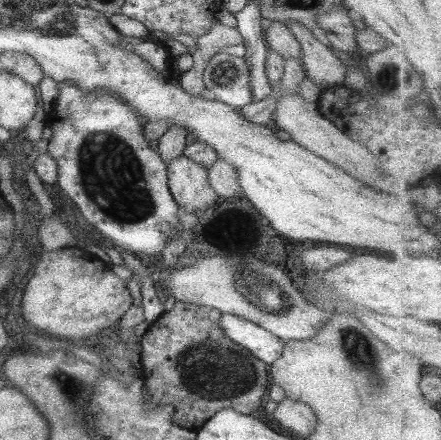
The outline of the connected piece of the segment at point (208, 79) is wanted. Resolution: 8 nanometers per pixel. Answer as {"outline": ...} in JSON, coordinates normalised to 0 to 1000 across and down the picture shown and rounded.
{"outline":[[[492,118],[469,141],[458,166],[474,227],[492,227],[531,245],[574,230],[565,211],[565,155],[556,136],[512,118]]]}

